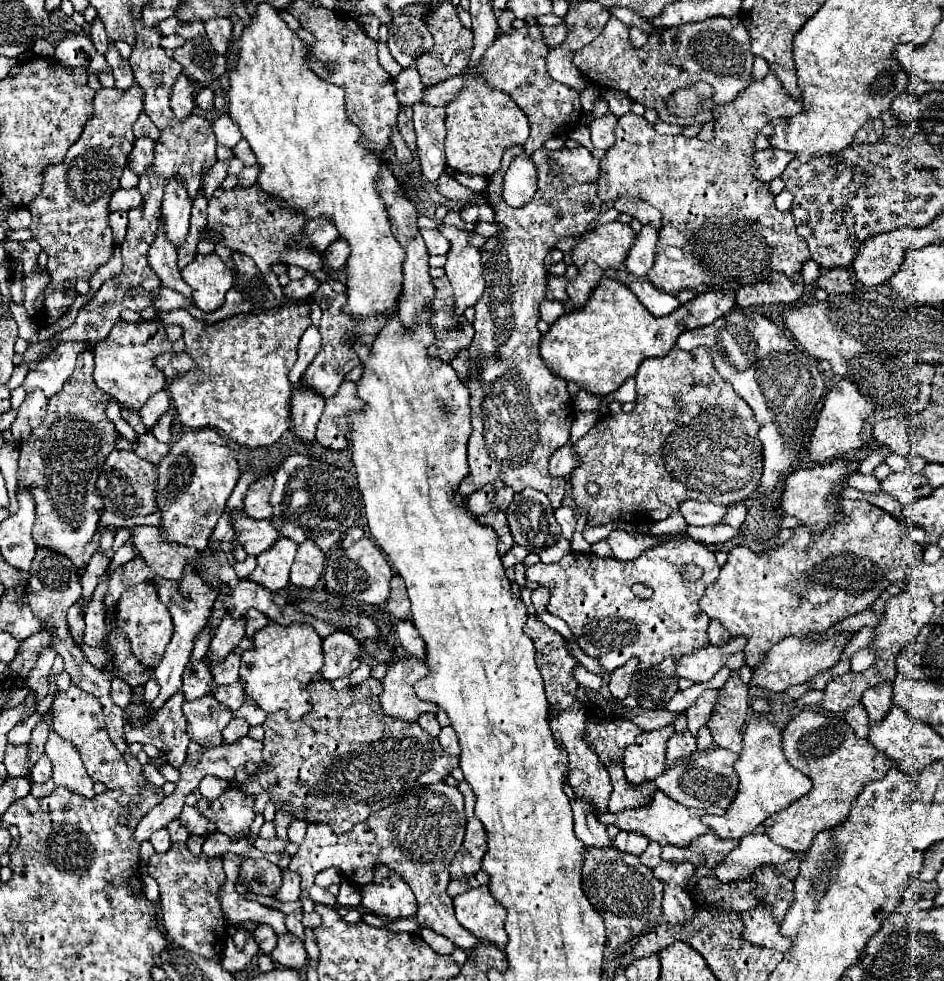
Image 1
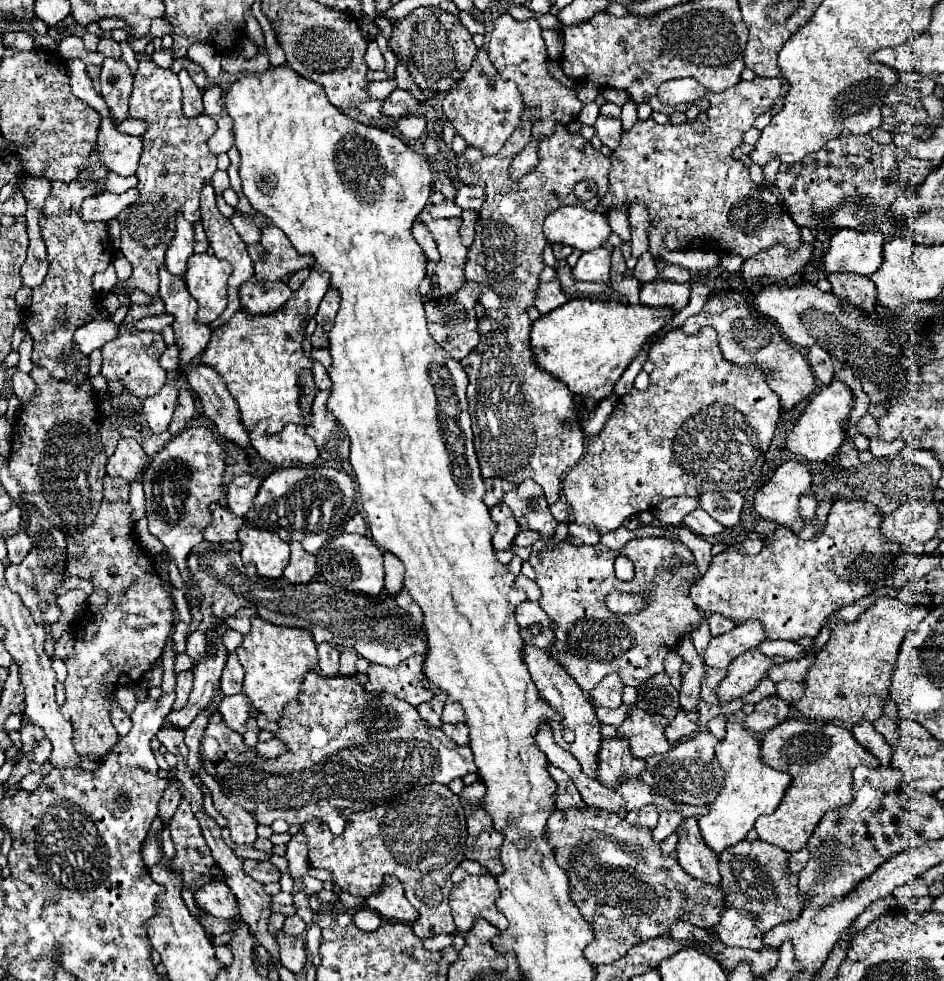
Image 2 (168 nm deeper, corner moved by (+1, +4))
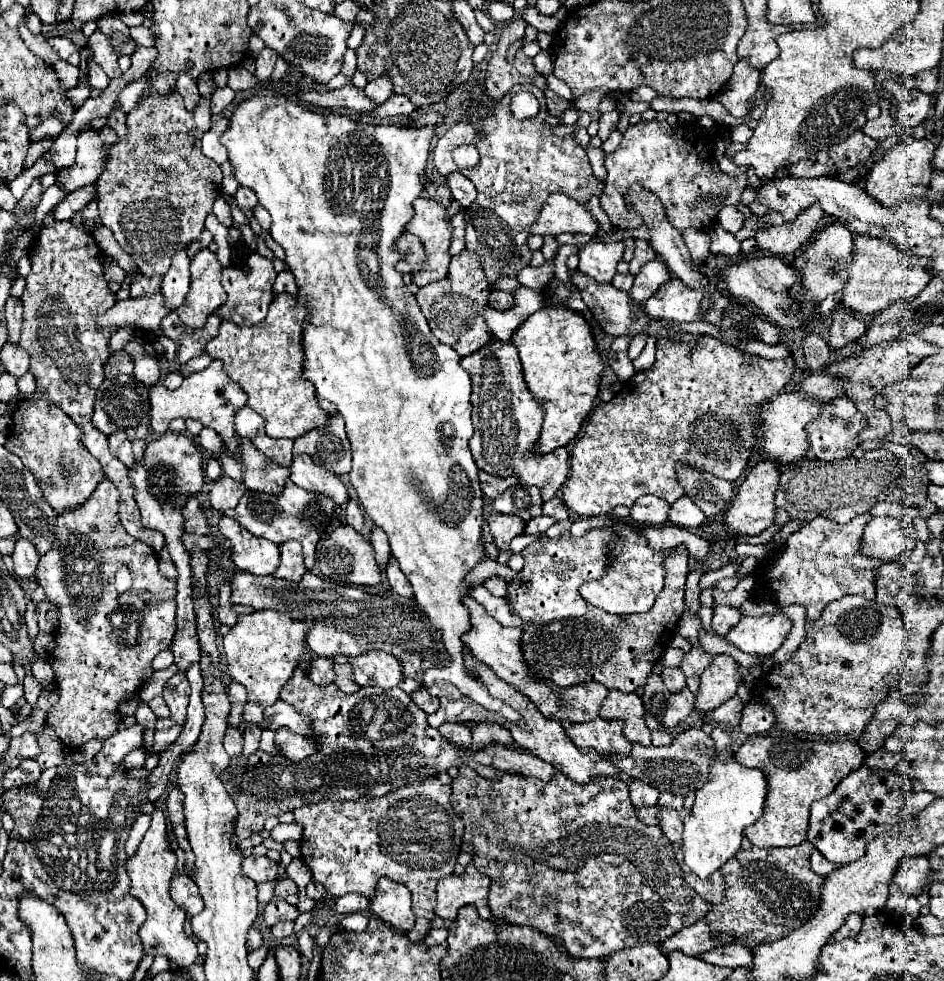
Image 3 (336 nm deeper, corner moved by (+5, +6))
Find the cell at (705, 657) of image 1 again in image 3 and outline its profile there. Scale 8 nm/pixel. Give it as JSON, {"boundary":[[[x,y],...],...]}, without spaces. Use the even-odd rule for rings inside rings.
{"boundary":[[[762,615],[762,617],[742,617],[740,623],[730,629],[726,635],[740,651],[752,655],[772,655],[790,635],[792,621],[778,615]]]}

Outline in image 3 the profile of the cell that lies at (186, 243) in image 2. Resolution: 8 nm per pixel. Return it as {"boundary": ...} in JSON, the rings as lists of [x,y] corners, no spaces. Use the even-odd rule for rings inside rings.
{"boundary":[[[186,249],[176,251],[176,255],[172,257],[172,265],[162,281],[164,307],[170,311],[176,311],[188,295],[188,287],[190,287],[188,267],[190,267],[190,259],[186,257]]]}

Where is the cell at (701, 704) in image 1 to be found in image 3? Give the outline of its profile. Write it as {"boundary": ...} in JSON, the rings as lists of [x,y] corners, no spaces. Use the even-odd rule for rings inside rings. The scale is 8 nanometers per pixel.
{"boundary":[[[664,667],[662,671],[662,681],[666,685],[666,689],[670,693],[674,691],[680,691],[684,685],[686,685],[686,677],[682,675],[682,671],[678,667]]]}

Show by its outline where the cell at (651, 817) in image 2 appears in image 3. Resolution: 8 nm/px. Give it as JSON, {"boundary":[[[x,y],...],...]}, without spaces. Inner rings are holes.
{"boundary":[[[630,779],[630,783],[628,783],[628,787],[630,787],[630,797],[632,797],[632,805],[636,807],[636,809],[640,809],[640,807],[654,807],[656,803],[658,803],[658,789],[656,787],[652,787],[652,785],[646,785],[644,781],[640,781],[640,779]]]}

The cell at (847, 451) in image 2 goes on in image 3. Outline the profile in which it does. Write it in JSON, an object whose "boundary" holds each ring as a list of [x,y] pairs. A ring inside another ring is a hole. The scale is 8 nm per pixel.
{"boundary":[[[838,397],[838,399],[832,399],[830,403],[822,405],[822,413],[806,425],[806,433],[808,433],[810,445],[816,453],[816,457],[820,461],[834,461],[834,459],[852,455],[852,451],[860,443],[858,435],[866,425],[868,425],[866,417],[854,407],[854,403],[850,403],[850,399],[846,399],[846,397]]]}

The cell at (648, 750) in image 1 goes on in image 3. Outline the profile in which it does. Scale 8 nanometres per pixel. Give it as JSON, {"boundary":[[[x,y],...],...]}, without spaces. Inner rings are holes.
{"boundary":[[[610,689],[600,707],[600,715],[608,719],[620,719],[624,723],[624,735],[632,743],[642,743],[646,747],[662,747],[672,743],[672,735],[666,729],[652,731],[646,727],[642,699],[636,693]]]}

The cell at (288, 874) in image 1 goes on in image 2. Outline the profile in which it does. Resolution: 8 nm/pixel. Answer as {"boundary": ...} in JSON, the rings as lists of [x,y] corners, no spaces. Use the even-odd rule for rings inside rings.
{"boundary":[[[298,833],[296,837],[290,839],[288,849],[286,849],[286,859],[288,859],[288,875],[294,881],[300,881],[308,873],[308,847],[306,847],[306,835]]]}

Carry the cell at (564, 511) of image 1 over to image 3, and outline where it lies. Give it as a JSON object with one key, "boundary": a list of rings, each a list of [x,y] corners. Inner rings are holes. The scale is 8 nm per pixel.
{"boundary":[[[554,497],[554,499],[550,499],[550,501],[546,501],[544,505],[542,505],[542,509],[544,509],[544,515],[550,515],[550,517],[554,517],[554,519],[558,519],[558,521],[564,521],[564,519],[568,519],[568,509],[566,509],[566,505],[564,505],[564,501],[560,499],[560,497]]]}

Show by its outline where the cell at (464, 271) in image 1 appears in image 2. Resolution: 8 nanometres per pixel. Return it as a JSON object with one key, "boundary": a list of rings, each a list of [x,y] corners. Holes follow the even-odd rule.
{"boundary":[[[422,211],[420,219],[430,229],[440,249],[440,261],[436,265],[438,287],[452,295],[462,289],[466,281],[464,267],[468,261],[468,247],[464,247],[460,239],[460,217],[432,219],[428,211]]]}

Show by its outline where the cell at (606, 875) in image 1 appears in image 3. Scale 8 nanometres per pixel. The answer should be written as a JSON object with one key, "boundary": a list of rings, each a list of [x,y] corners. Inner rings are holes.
{"boundary":[[[460,765],[458,771],[460,771],[458,777],[450,783],[450,787],[452,787],[450,799],[452,799],[454,813],[458,817],[462,817],[462,821],[464,821],[464,843],[470,843],[474,847],[474,855],[472,855],[474,867],[492,879],[494,889],[490,889],[490,909],[492,909],[494,919],[502,917],[502,919],[508,919],[508,923],[512,923],[512,925],[530,925],[534,929],[540,929],[548,937],[554,937],[572,957],[604,959],[626,947],[634,947],[640,943],[660,943],[662,939],[674,935],[674,931],[680,931],[682,927],[690,927],[692,923],[704,919],[706,913],[710,911],[710,905],[694,889],[686,887],[682,869],[674,859],[672,843],[666,839],[666,835],[660,831],[660,827],[638,821],[638,817],[634,813],[634,805],[630,801],[628,785],[622,779],[598,775],[594,779],[590,779],[588,783],[580,785],[580,783],[574,783],[572,779],[568,779],[562,771],[556,771],[554,779],[548,783],[542,783],[540,779],[524,777],[518,773],[502,773],[502,777],[498,781],[494,781],[494,779],[480,777],[468,765]]]}

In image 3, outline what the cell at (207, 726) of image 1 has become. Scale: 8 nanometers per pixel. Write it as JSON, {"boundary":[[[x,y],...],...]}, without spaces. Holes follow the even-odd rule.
{"boundary":[[[298,667],[292,679],[282,687],[280,699],[312,719],[312,731],[318,739],[318,755],[312,755],[302,763],[288,761],[286,757],[270,757],[264,751],[256,751],[250,757],[240,755],[230,759],[222,783],[238,807],[238,839],[262,831],[268,817],[296,811],[306,803],[322,799],[360,799],[362,795],[380,797],[392,787],[418,783],[424,777],[434,777],[436,773],[444,773],[462,763],[490,779],[498,779],[502,771],[514,771],[542,781],[554,777],[554,767],[548,761],[504,745],[494,745],[492,753],[490,747],[484,747],[476,755],[458,759],[460,749],[446,743],[438,729],[428,727],[428,715],[402,689],[362,687],[358,693],[346,695],[338,691],[334,683],[330,687],[316,687],[306,677],[306,671]]]}

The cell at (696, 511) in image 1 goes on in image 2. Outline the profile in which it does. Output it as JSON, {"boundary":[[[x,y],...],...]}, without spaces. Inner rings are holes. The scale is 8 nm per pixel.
{"boundary":[[[686,495],[670,497],[668,501],[662,501],[662,505],[654,509],[654,517],[658,517],[664,525],[682,525],[684,517],[698,507],[700,507],[698,497],[686,497]]]}

